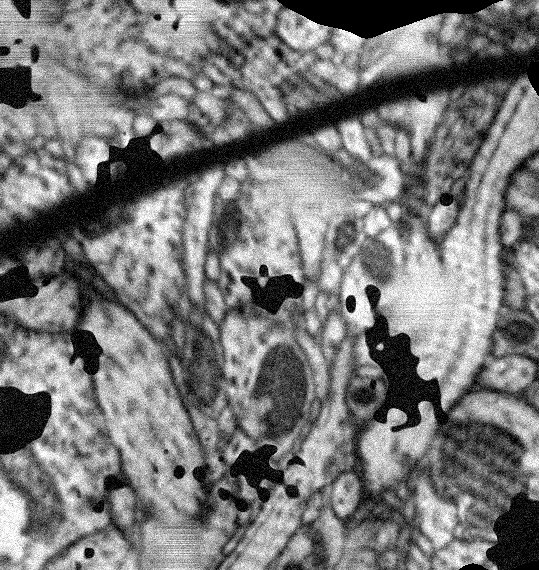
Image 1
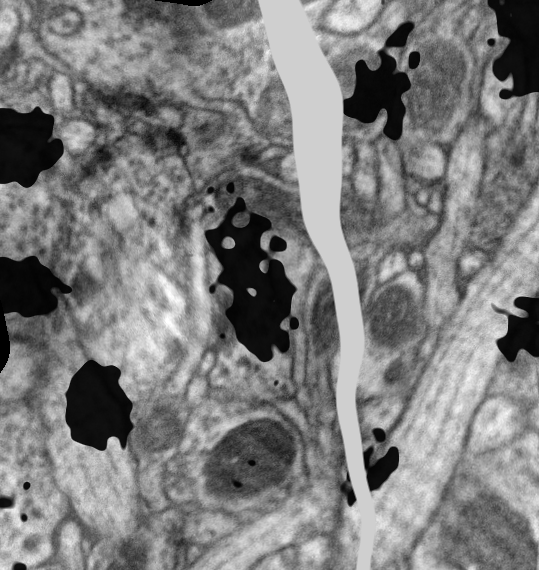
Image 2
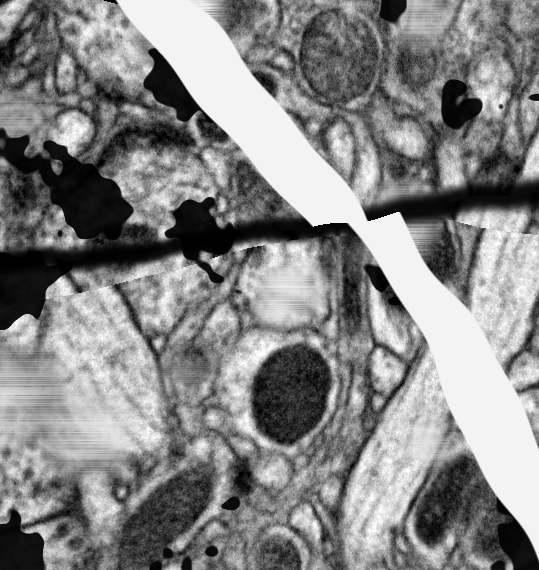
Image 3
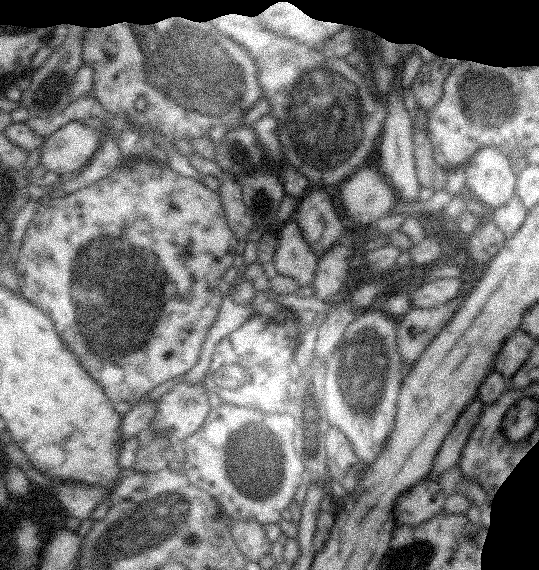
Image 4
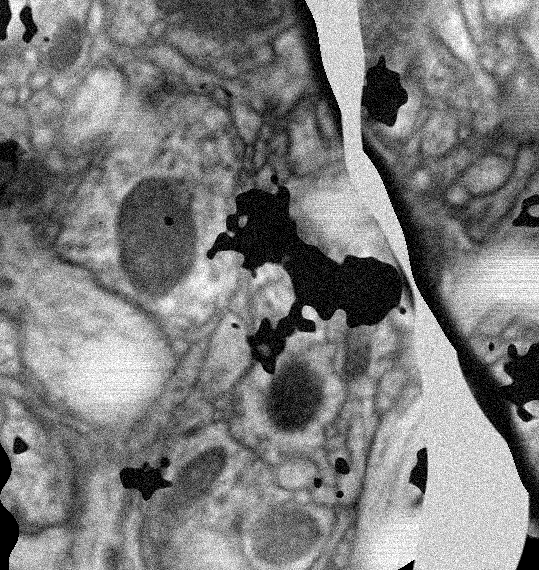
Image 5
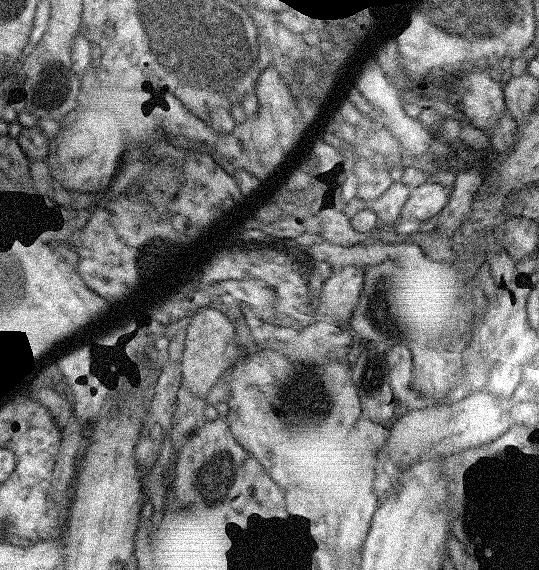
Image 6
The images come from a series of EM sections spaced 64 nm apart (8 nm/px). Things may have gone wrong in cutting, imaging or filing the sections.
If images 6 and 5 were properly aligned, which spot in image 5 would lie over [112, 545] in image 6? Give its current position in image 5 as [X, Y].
[108, 533]

